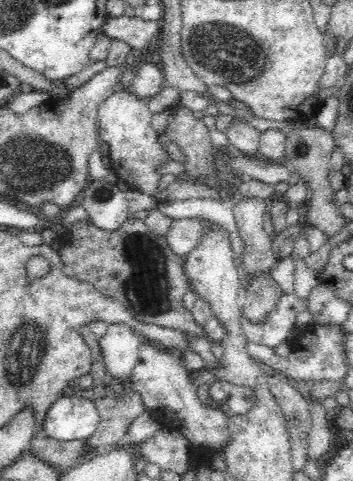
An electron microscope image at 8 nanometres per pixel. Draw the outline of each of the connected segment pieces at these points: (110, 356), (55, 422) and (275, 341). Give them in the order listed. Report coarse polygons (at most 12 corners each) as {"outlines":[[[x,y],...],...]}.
{"outlines":[[[124,324],[99,340],[110,381],[125,382],[144,339]],[[62,396],[48,410],[48,439],[85,440],[100,422],[93,401]],[[284,294],[263,324],[242,316],[248,341],[274,349],[291,341],[307,300]]]}

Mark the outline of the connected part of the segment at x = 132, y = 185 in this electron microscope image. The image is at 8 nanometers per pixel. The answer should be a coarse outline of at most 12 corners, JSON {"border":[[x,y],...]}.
{"border":[[121,87],[97,110],[109,167],[150,196],[170,160],[147,99]]}

